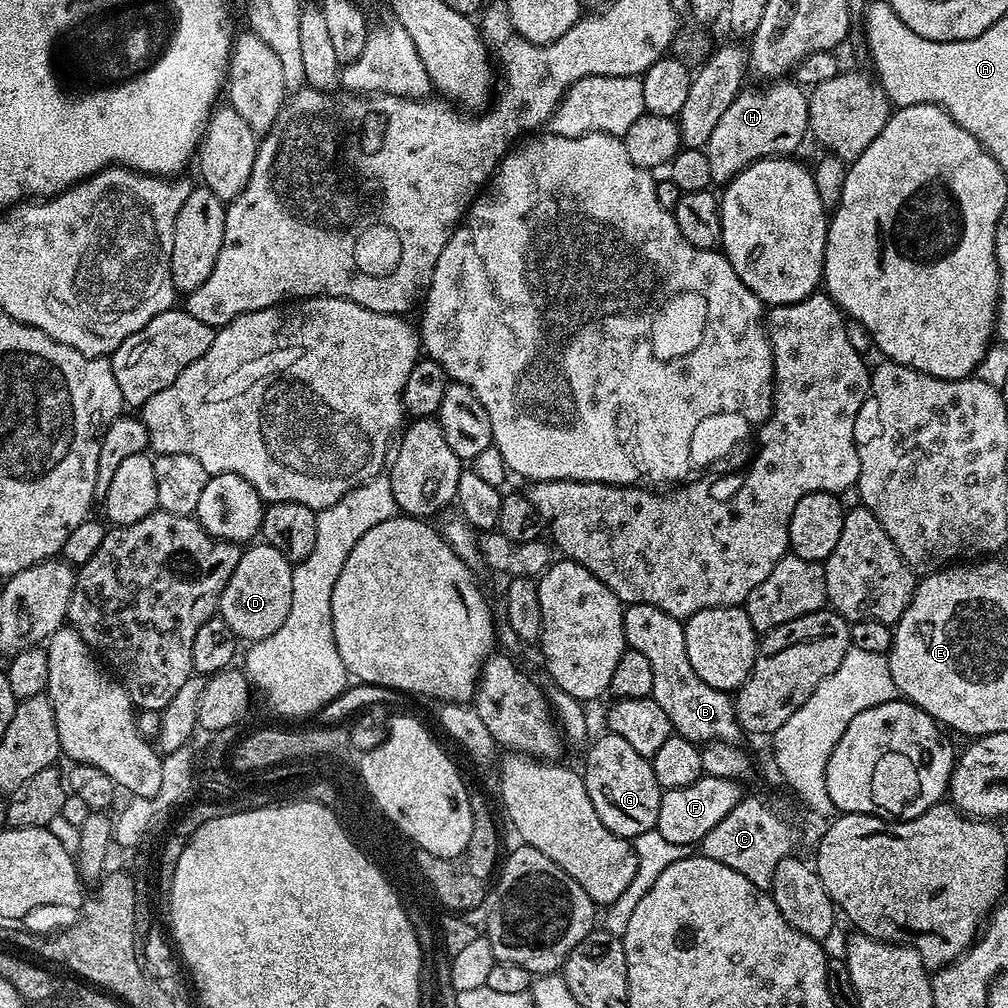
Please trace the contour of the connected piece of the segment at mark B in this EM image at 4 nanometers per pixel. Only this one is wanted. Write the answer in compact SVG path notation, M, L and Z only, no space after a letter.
M627 605L624 609L624 639L627 647L638 650L638 654L650 661L650 671L654 673L651 698L666 710L666 718L670 718L675 735L697 742L721 740L727 744L736 744L738 738L741 739L733 697L710 687L694 674L690 658L686 658L684 626L677 617L666 614L666 610L658 610L658 606Z

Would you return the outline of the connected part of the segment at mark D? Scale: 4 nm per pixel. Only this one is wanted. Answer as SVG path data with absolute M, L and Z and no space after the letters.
M256 543L248 546L253 548L245 547L241 551L238 566L234 566L234 574L230 574L230 582L226 582L220 595L218 609L226 626L230 626L230 630L234 630L234 634L244 642L270 638L270 634L286 622L286 614L290 614L293 561L278 554L274 546Z

